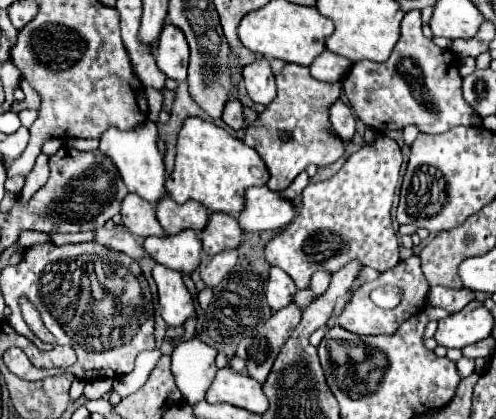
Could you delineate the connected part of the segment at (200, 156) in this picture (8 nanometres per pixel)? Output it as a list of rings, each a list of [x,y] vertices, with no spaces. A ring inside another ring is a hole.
[[[186,118],[176,138],[176,166],[166,180],[166,192],[178,204],[196,200],[210,212],[226,212],[238,216],[244,206],[244,190],[268,182],[268,170],[262,158],[242,140],[224,128],[202,118]]]

